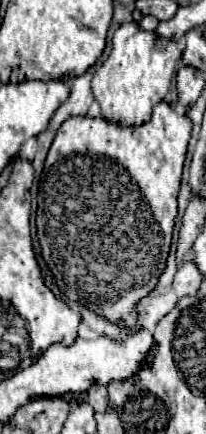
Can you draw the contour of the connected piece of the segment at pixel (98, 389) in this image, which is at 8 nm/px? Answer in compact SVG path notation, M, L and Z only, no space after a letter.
M91 385L91 389L87 389L87 403L103 413L107 407L109 407L109 399L107 399L107 387L103 385Z

